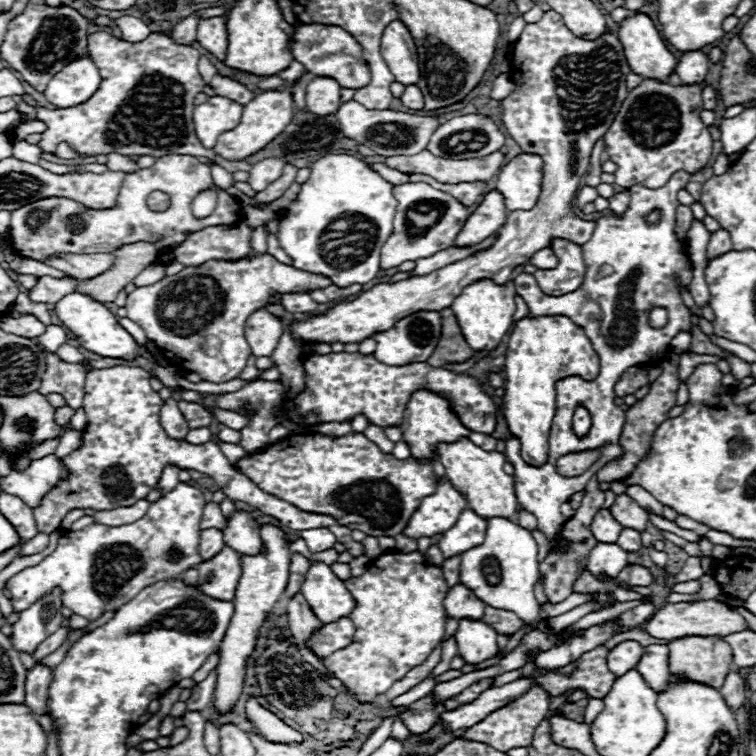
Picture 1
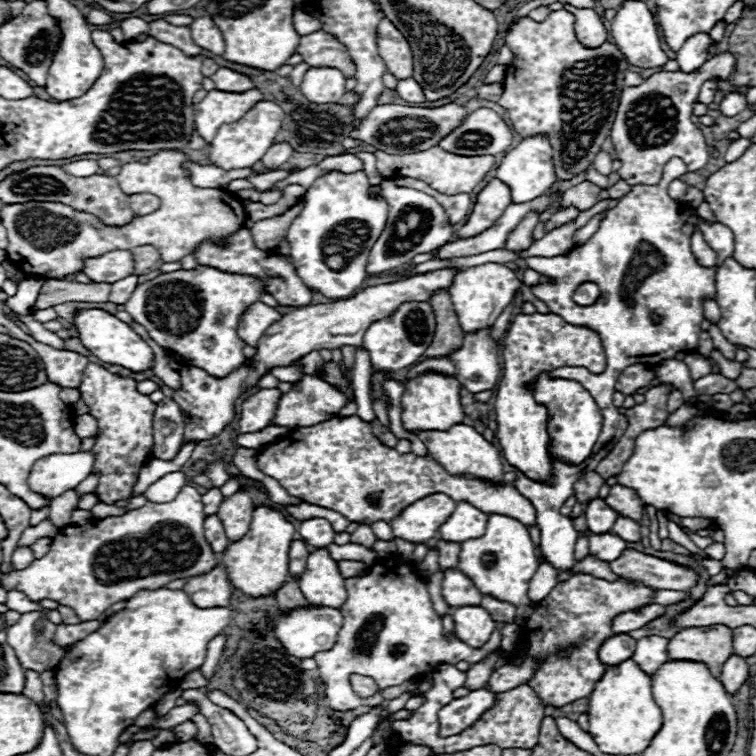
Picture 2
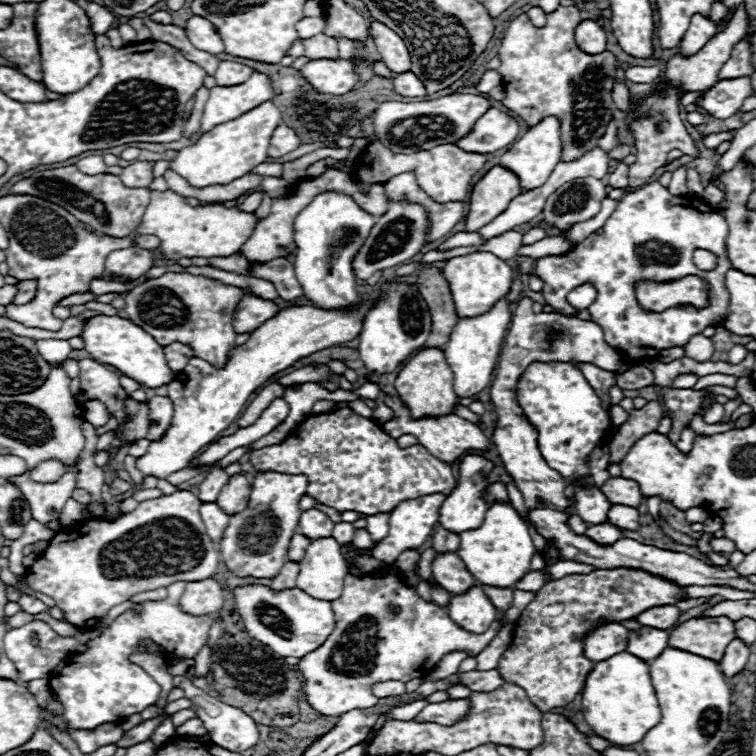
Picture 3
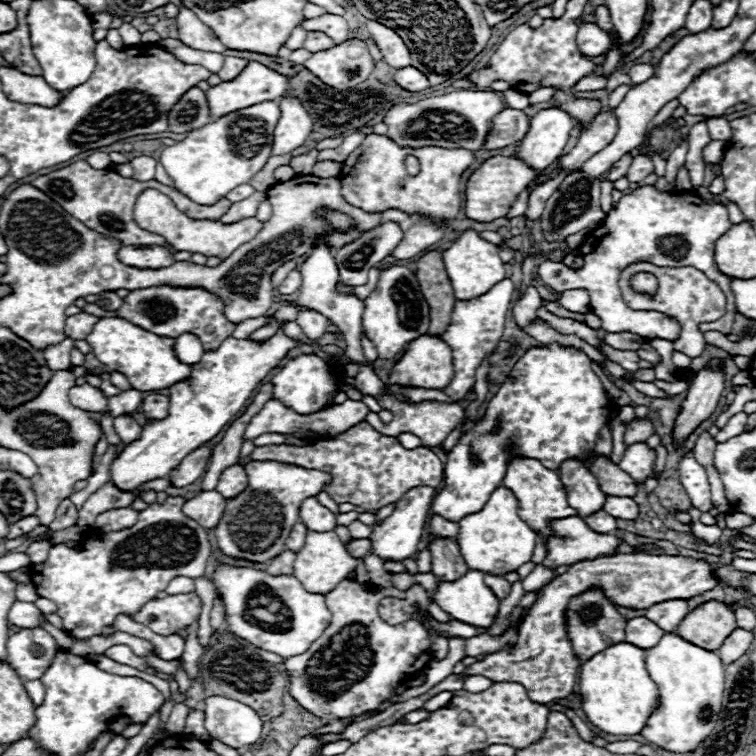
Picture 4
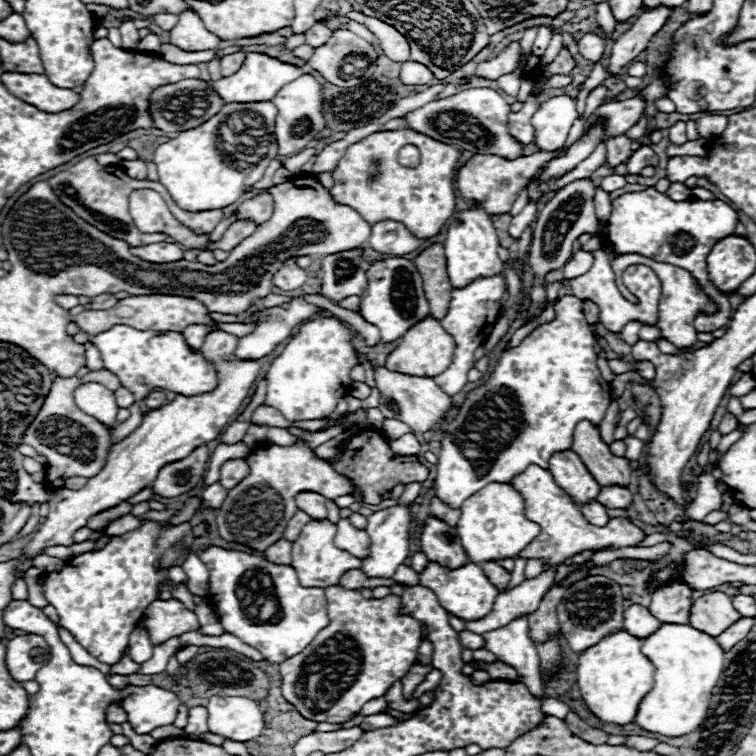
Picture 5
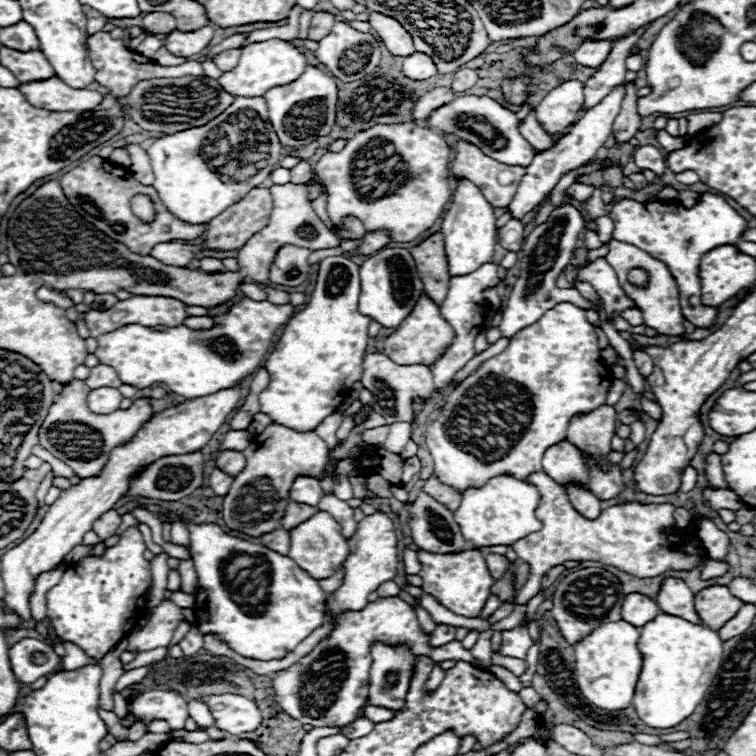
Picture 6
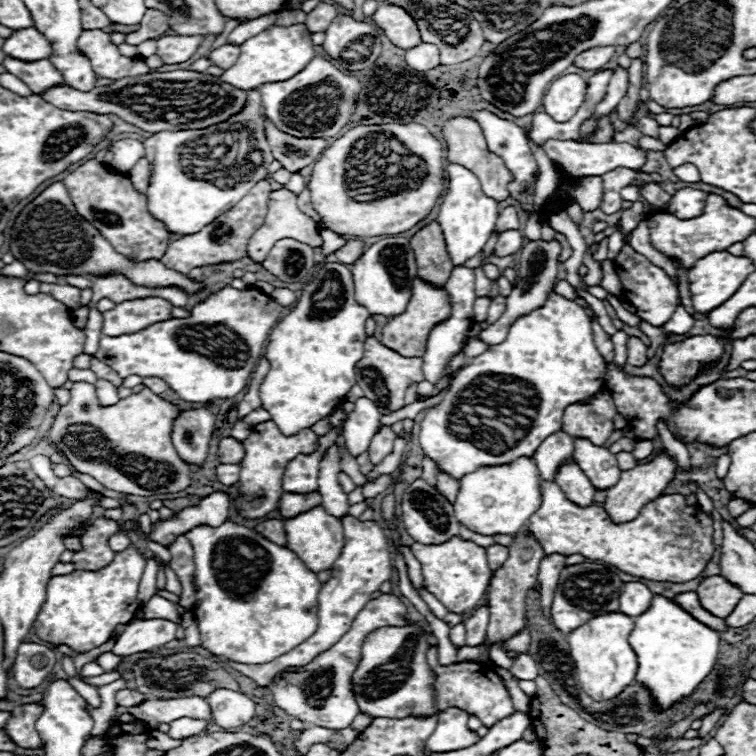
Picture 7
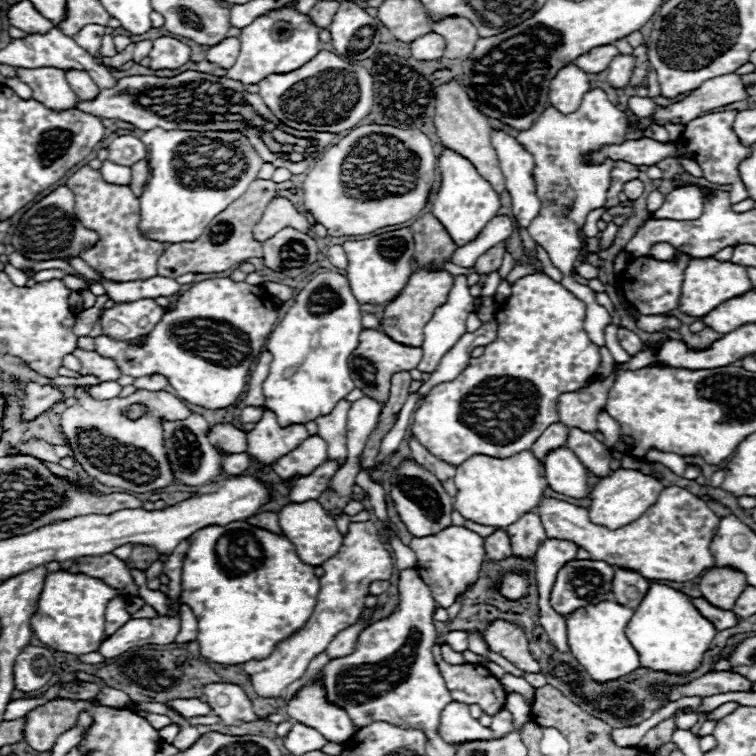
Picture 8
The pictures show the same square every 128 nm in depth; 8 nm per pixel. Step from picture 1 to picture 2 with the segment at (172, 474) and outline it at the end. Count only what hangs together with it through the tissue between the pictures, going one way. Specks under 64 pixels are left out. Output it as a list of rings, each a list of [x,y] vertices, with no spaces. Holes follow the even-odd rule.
[[[172,398],[160,400],[154,412],[152,456],[160,460],[172,460],[180,450],[182,434],[184,434],[184,418],[178,404]]]

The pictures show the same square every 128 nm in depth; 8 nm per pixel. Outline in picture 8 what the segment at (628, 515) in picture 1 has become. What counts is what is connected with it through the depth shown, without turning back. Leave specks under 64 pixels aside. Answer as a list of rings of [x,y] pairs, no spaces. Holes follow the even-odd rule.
[[[612,378],[596,380],[576,392],[564,392],[558,400],[558,416],[560,422],[568,428],[580,428],[584,432],[594,432],[598,412],[606,406],[608,390],[612,386]]]

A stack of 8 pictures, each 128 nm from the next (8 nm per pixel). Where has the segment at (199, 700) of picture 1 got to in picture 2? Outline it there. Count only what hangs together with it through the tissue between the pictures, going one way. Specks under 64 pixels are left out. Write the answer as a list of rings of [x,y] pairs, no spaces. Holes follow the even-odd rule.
[[[192,704],[176,706],[176,708],[172,708],[166,716],[162,716],[162,718],[154,718],[150,726],[152,726],[152,728],[160,728],[160,730],[164,730],[164,728],[174,728],[174,726],[186,722],[186,720],[192,720],[194,714],[198,714],[198,708],[192,706]]]

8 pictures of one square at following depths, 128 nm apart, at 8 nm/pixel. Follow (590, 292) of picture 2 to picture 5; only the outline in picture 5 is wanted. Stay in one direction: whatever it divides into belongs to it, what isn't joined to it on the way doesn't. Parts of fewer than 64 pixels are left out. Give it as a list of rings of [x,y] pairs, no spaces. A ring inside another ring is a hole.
[[[562,296],[556,304],[556,318],[534,328],[520,346],[506,350],[492,370],[478,386],[466,392],[460,408],[444,422],[444,438],[436,462],[434,492],[452,508],[460,508],[466,498],[482,490],[490,482],[510,482],[530,464],[548,468],[554,452],[572,448],[572,432],[580,420],[600,424],[610,404],[610,382],[598,370],[598,354],[594,350],[594,334],[582,312],[582,300],[576,296]]]

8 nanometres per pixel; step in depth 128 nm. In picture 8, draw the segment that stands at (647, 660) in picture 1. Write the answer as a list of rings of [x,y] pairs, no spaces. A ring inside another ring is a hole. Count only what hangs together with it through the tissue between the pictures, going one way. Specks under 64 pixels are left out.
[[[616,568],[612,580],[612,594],[616,602],[634,610],[636,604],[642,602],[644,592],[648,592],[648,580],[644,576],[640,576],[634,570]]]

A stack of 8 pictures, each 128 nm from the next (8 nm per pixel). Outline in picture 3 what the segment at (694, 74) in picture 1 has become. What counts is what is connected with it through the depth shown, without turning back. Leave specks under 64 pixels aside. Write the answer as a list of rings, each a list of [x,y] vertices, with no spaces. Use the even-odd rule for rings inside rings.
[[[700,14],[692,16],[692,24],[688,26],[688,32],[682,38],[680,52],[686,56],[696,54],[716,32],[718,32],[718,26],[708,16],[700,16]]]

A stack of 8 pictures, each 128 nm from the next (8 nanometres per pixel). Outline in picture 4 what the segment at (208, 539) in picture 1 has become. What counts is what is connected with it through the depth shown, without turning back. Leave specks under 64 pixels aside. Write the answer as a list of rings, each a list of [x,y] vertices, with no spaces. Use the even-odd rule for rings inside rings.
[[[202,492],[200,496],[188,500],[182,508],[182,512],[186,516],[190,516],[192,520],[196,520],[200,526],[204,528],[214,528],[218,524],[218,520],[222,518],[226,508],[226,500],[224,496],[220,496],[220,492]]]

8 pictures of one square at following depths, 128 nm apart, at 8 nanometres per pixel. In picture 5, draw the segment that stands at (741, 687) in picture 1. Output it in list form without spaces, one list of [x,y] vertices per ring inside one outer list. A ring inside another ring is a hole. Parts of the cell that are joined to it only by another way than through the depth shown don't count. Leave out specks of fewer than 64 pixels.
[[[742,618],[736,624],[732,624],[732,628],[728,628],[726,632],[722,632],[716,640],[720,642],[720,646],[724,650],[730,650],[736,642],[740,642],[740,640],[746,638],[746,634],[750,632],[752,626],[754,626],[754,618]]]

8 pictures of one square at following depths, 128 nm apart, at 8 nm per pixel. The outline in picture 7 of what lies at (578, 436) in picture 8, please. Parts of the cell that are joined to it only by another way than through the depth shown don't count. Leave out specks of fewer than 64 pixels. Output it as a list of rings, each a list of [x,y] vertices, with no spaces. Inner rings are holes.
[[[574,438],[574,460],[594,488],[606,490],[620,480],[622,470],[618,468],[616,456],[608,448],[596,446],[586,438]]]

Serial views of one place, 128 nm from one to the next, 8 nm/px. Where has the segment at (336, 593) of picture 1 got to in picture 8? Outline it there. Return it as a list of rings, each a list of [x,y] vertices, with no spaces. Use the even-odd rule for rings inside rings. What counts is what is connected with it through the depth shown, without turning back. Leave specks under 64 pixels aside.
[[[308,500],[306,504],[290,502],[278,512],[278,518],[280,518],[282,534],[288,536],[288,540],[294,544],[296,554],[300,556],[300,560],[304,560],[304,564],[320,566],[340,550],[342,534],[338,532],[336,522],[326,514],[326,510],[316,500]]]

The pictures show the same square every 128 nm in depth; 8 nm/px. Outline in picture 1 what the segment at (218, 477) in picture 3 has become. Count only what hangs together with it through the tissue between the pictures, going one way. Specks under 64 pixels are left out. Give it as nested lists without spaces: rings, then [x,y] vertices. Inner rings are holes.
[[[208,502],[206,508],[204,508],[204,516],[202,516],[202,522],[200,522],[200,528],[218,528],[222,530],[226,526],[226,518],[220,510],[220,504],[216,502]]]

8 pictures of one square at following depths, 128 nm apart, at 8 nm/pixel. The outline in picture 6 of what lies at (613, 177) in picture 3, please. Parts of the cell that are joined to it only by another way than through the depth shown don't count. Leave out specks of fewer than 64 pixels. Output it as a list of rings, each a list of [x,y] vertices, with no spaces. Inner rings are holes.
[[[628,82],[626,86],[626,96],[622,100],[622,110],[614,120],[614,136],[616,142],[628,142],[634,138],[634,134],[640,130],[642,118],[638,114],[638,96],[636,96],[636,86],[634,82]]]

